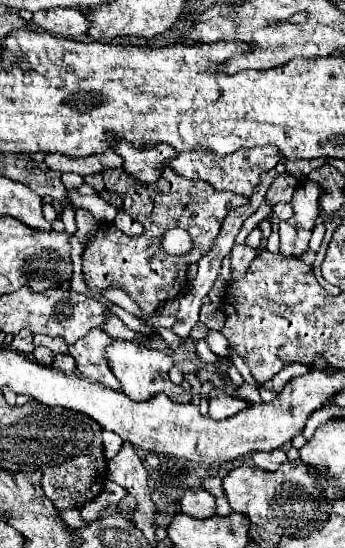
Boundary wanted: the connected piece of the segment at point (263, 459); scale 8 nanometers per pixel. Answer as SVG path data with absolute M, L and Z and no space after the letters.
M277 448L275 452L255 452L253 462L257 468L277 470L283 462L287 462L287 452L283 452L281 448Z

